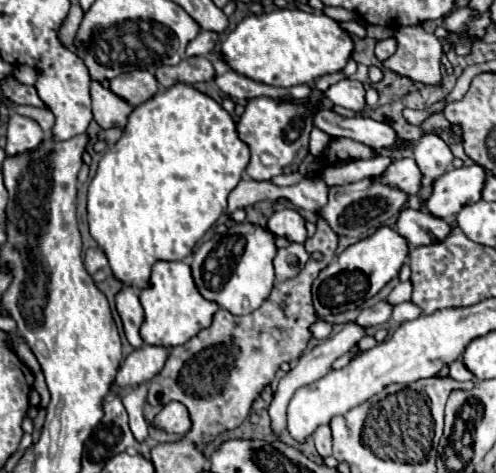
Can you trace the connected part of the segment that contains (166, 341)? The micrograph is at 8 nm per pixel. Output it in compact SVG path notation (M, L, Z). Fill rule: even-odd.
M157 262L153 266L149 286L139 290L139 300L145 310L145 320L139 330L143 342L163 348L185 344L185 340L193 338L199 330L211 324L211 318L219 308L215 302L205 300L197 292L191 270L185 262Z

